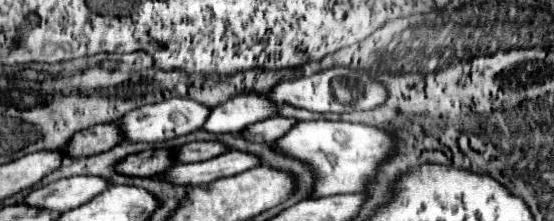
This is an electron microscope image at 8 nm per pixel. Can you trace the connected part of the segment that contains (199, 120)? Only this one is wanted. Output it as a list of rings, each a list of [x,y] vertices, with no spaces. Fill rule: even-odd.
[[[173,97],[167,99],[163,103],[155,103],[155,105],[143,105],[135,111],[129,111],[123,121],[121,121],[121,129],[127,141],[167,141],[191,131],[197,131],[205,125],[205,119],[209,117],[209,107],[205,107],[203,103],[197,103],[193,99],[185,99],[185,97]]]

